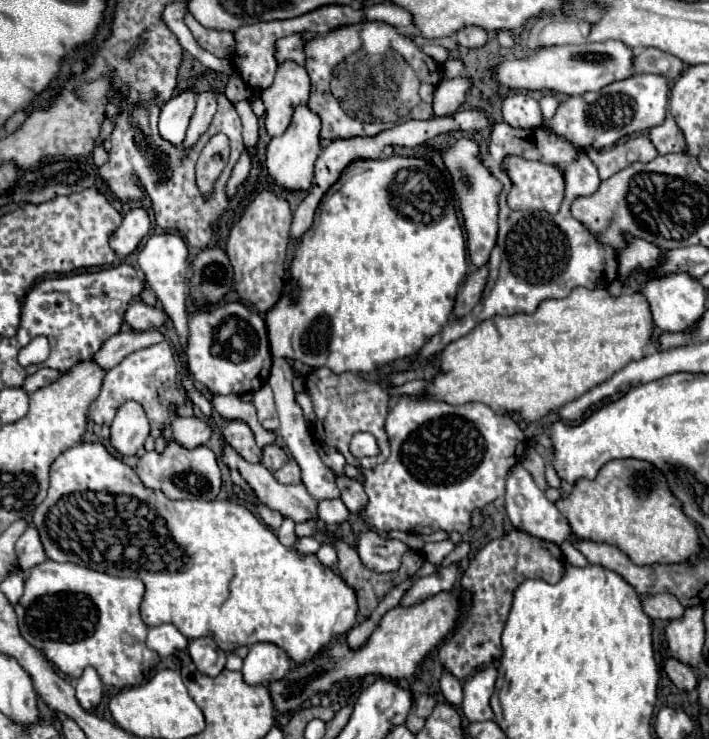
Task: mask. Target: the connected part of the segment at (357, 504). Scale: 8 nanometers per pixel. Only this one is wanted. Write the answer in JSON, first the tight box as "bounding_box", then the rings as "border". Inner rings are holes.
{"bounding_box":[336,476,366,514],"border":[[[340,476],[336,478],[336,482],[338,482],[338,488],[342,490],[342,502],[348,506],[352,514],[358,514],[358,510],[362,510],[362,502],[366,502],[366,492],[362,484],[356,480],[350,480],[348,476]]]}

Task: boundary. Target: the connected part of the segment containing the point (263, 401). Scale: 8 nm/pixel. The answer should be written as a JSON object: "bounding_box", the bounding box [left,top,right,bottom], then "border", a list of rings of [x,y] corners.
{"bounding_box":[254,384,278,430],"border":[[[264,384],[258,392],[254,392],[254,402],[256,412],[258,412],[258,422],[262,424],[264,430],[278,430],[278,414],[276,414],[276,406],[274,406],[274,396],[272,396],[272,388],[268,384]]]}

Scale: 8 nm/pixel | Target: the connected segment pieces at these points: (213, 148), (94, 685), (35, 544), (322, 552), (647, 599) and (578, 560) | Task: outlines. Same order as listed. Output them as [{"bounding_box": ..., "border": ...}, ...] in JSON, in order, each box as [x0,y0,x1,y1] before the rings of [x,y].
[{"bounding_box":[196,134,230,194],"border":[[[216,134],[204,146],[196,164],[196,182],[204,194],[212,192],[214,180],[220,176],[222,168],[226,166],[228,154],[230,154],[230,144],[224,134]]]},{"bounding_box":[76,666,102,710],"border":[[[88,666],[84,670],[84,674],[78,678],[76,682],[76,698],[80,702],[80,706],[84,710],[92,710],[100,704],[100,698],[102,698],[102,682],[100,682],[100,676],[98,672]]]},{"bounding_box":[16,526,46,572],"border":[[[28,526],[26,532],[18,538],[16,554],[18,554],[18,564],[24,572],[28,572],[30,568],[34,568],[36,564],[42,564],[46,560],[44,548],[38,538],[38,530],[34,526]]]},{"bounding_box":[316,544,337,567],"border":[[[321,544],[318,552],[316,553],[316,556],[326,567],[331,567],[334,563],[337,562],[336,551],[329,544]]]},{"bounding_box":[642,594,684,620],"border":[[[656,594],[656,596],[642,596],[644,612],[654,620],[676,620],[684,614],[684,606],[672,594]]]},{"bounding_box":[560,542,588,566],"border":[[[562,542],[560,550],[562,550],[562,556],[566,558],[568,564],[572,564],[572,566],[586,566],[588,564],[586,558],[582,556],[582,552],[572,542]]]}]

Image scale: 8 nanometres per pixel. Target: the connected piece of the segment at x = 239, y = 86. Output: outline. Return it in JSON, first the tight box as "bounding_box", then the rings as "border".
{"bounding_box":[224,74,250,104],"border":[[[232,74],[232,76],[228,78],[228,84],[226,84],[226,88],[224,88],[224,94],[226,94],[226,98],[228,98],[232,104],[250,98],[250,90],[248,90],[248,86],[242,82],[242,78],[240,78],[238,74]]]}

